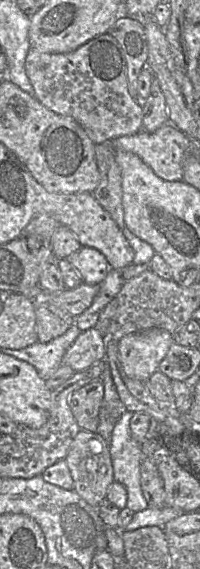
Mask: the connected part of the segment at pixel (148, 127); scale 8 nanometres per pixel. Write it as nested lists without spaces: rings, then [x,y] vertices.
[[[154,76],[149,96],[144,99],[138,95],[136,101],[143,109],[142,129],[144,131],[153,133],[169,122],[167,103],[159,81]]]

